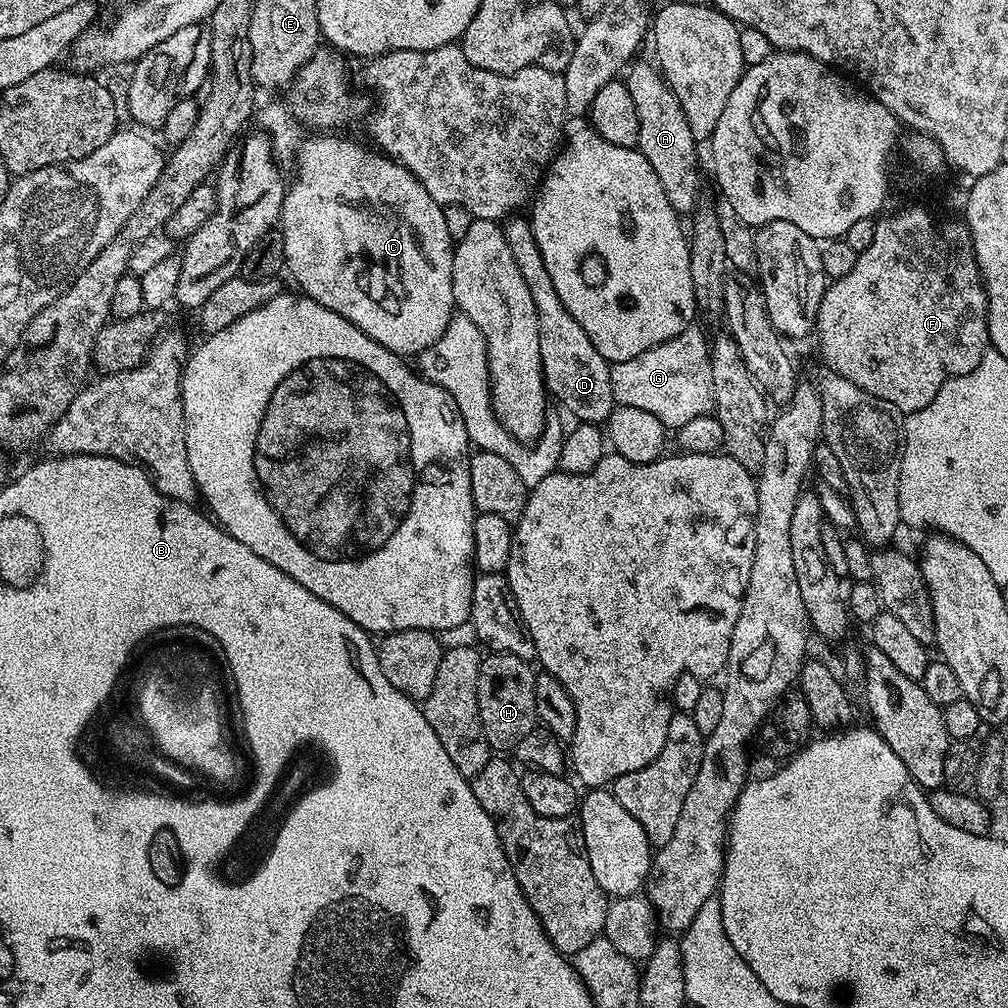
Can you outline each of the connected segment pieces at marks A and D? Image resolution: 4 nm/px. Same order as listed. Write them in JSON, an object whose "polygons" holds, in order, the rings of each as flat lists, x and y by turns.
{"polygons":[[[651,63,635,64,627,69,626,83,630,98,634,98,634,106,638,110,638,150,650,162,650,166,654,166,658,182,662,182,662,190,666,190,666,198,670,198,672,209,678,214,691,213,697,207,696,195,700,192,696,185,698,141,690,134,682,106,664,83,664,77]],[[527,219,512,220,508,225,503,225,502,231,510,254,514,254,514,262,518,262,518,270,530,290,530,298,534,298,534,310,538,314,538,350,542,354,545,388,564,404,579,423,597,426,605,423,616,407,609,360,594,350,594,342,590,342,586,330,582,330,582,326,574,322,570,310,562,306,562,298,558,298,558,290,554,290,554,282,550,282,546,262,542,262,531,223]]]}

